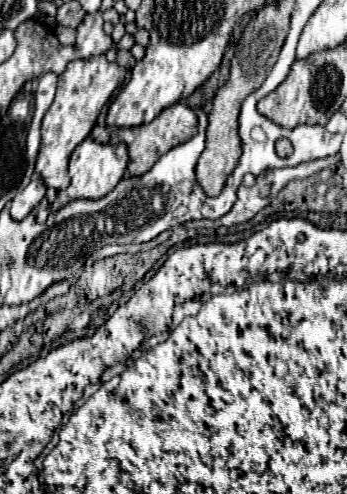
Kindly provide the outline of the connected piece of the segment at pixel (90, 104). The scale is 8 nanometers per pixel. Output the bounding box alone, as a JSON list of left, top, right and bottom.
[36,54,126,190]

